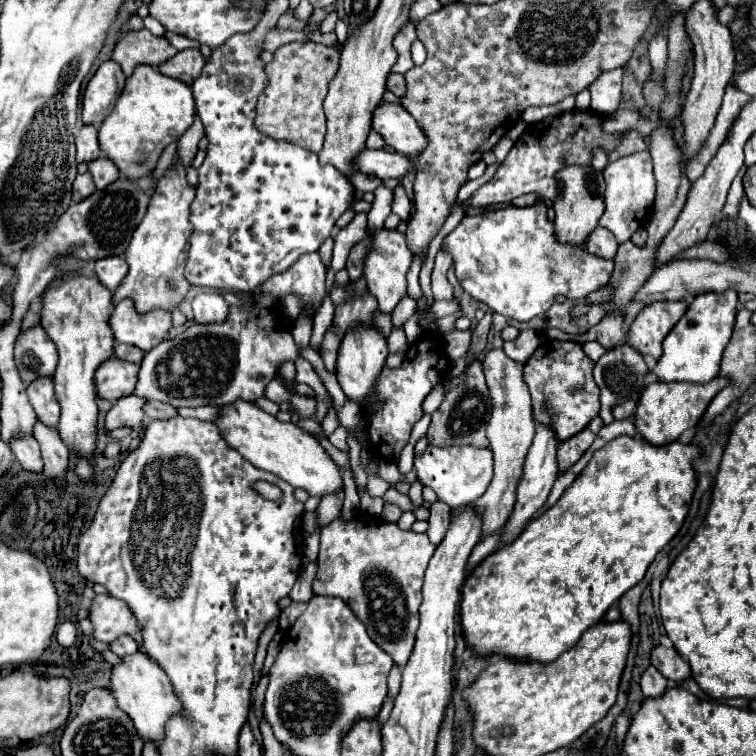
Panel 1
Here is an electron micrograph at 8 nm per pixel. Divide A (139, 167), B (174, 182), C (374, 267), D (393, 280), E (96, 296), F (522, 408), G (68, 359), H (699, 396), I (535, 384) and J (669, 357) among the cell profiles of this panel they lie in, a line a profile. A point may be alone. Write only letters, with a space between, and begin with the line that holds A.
A
B
C D
E G
F
H
I
J

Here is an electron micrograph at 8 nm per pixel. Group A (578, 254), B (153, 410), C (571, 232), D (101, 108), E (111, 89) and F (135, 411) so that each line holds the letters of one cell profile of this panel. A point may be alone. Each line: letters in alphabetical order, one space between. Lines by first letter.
A
B
C
D E
F

